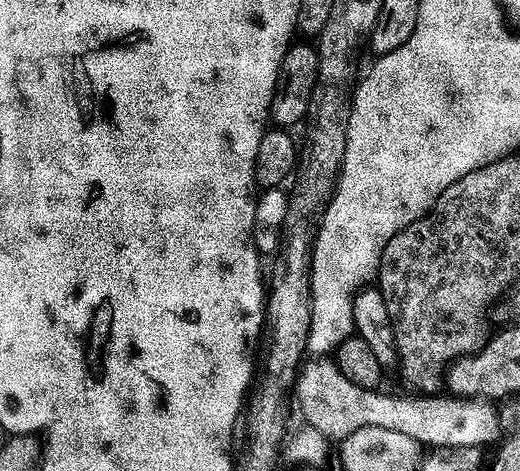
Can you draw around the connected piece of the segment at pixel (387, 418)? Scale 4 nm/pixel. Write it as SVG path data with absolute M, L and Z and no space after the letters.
M311 358L297 373L293 396L294 399L299 399L299 412L304 416L302 419L335 442L353 434L353 430L361 430L361 426L385 426L385 430L409 434L409 438L417 438L419 444L432 449L488 446L487 444L494 445L500 439L501 414L493 414L493 409L496 408L494 403L483 406L483 398L464 398L450 394L411 394L415 396L402 400L399 396L390 396L381 391L363 388L350 381L334 359Z

